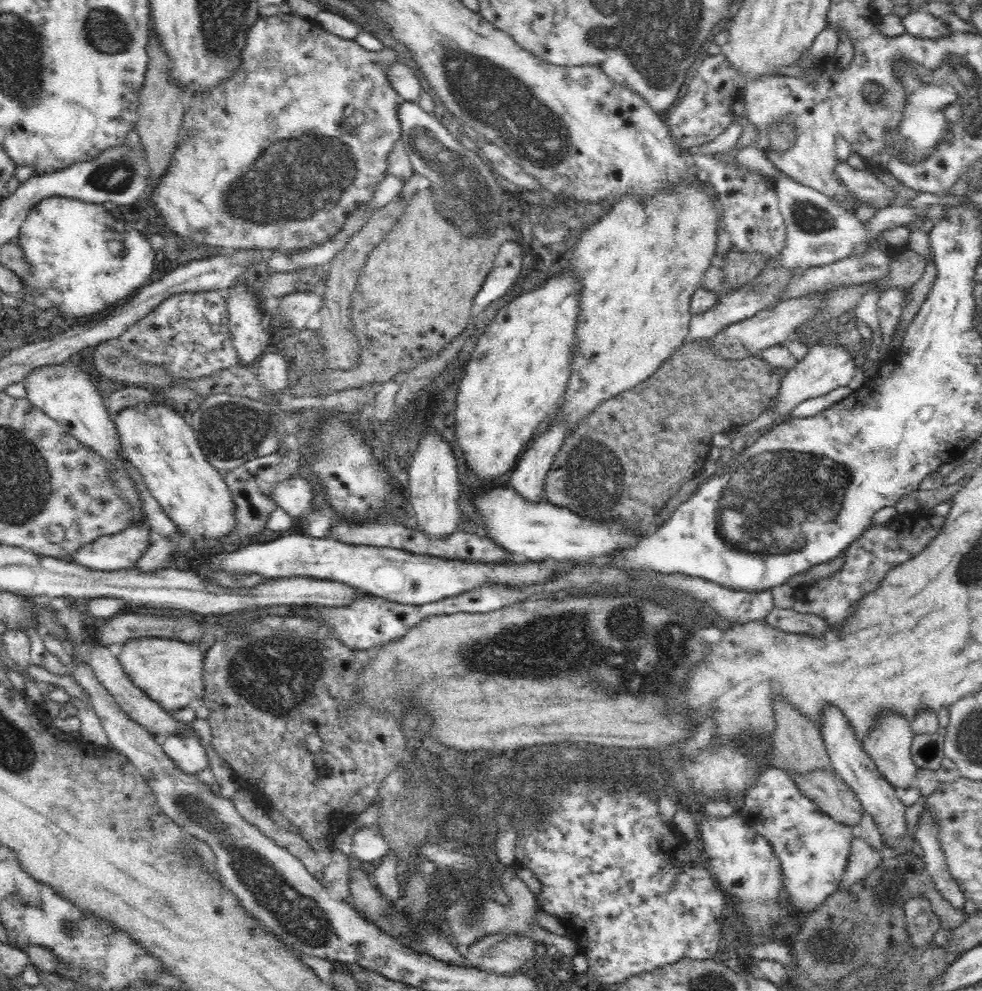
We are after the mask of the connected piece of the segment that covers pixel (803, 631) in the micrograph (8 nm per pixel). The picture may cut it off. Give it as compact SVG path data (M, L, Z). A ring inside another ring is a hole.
M773 607L764 616L764 621L784 633L822 638L829 628L821 616L798 612L794 607Z

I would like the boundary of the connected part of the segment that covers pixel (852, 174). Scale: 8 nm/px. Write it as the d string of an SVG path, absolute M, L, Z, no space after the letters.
M837 159L834 162L832 177L842 184L853 196L860 200L886 200L892 198L894 192L879 181L872 173L864 169L856 169L848 161Z

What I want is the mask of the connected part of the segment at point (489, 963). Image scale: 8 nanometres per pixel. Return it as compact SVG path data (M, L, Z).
M495 934L479 940L469 948L465 957L481 970L494 971L501 975L518 973L520 966L533 959L534 943L528 939L516 939Z

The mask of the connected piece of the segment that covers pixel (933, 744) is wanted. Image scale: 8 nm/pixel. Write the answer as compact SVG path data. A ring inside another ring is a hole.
M938 732L913 733L911 743L911 758L917 769L938 770L943 754L944 740Z

